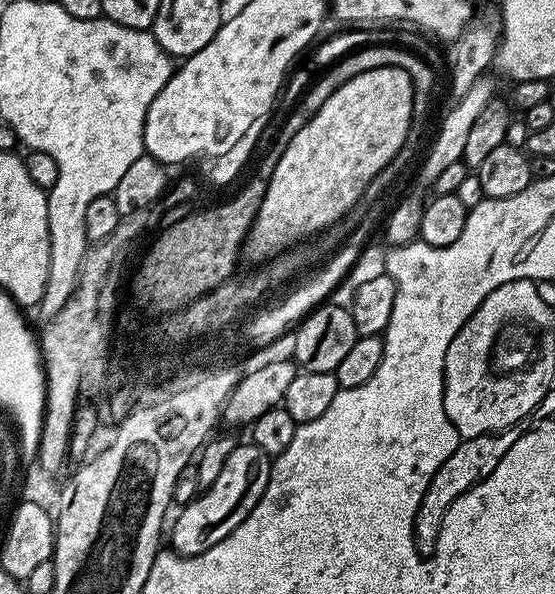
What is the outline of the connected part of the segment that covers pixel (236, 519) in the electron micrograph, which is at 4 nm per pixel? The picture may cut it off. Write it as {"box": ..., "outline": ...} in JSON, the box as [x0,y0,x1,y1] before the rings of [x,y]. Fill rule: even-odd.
{"box":[171,441,272,557],"outline":[[[244,441],[236,446],[234,453],[230,453],[230,457],[226,457],[226,465],[222,468],[222,473],[218,473],[217,479],[214,480],[214,485],[203,488],[196,498],[189,503],[183,504],[179,508],[180,516],[173,523],[171,520],[171,550],[175,551],[177,555],[191,557],[198,553],[206,553],[206,549],[210,549],[210,545],[218,545],[218,541],[222,541],[222,537],[226,537],[235,527],[242,525],[242,521],[248,516],[250,509],[254,509],[254,505],[258,505],[258,501],[266,489],[266,481],[270,481],[271,468],[272,459],[270,456],[262,449],[255,447],[252,442]]]}

